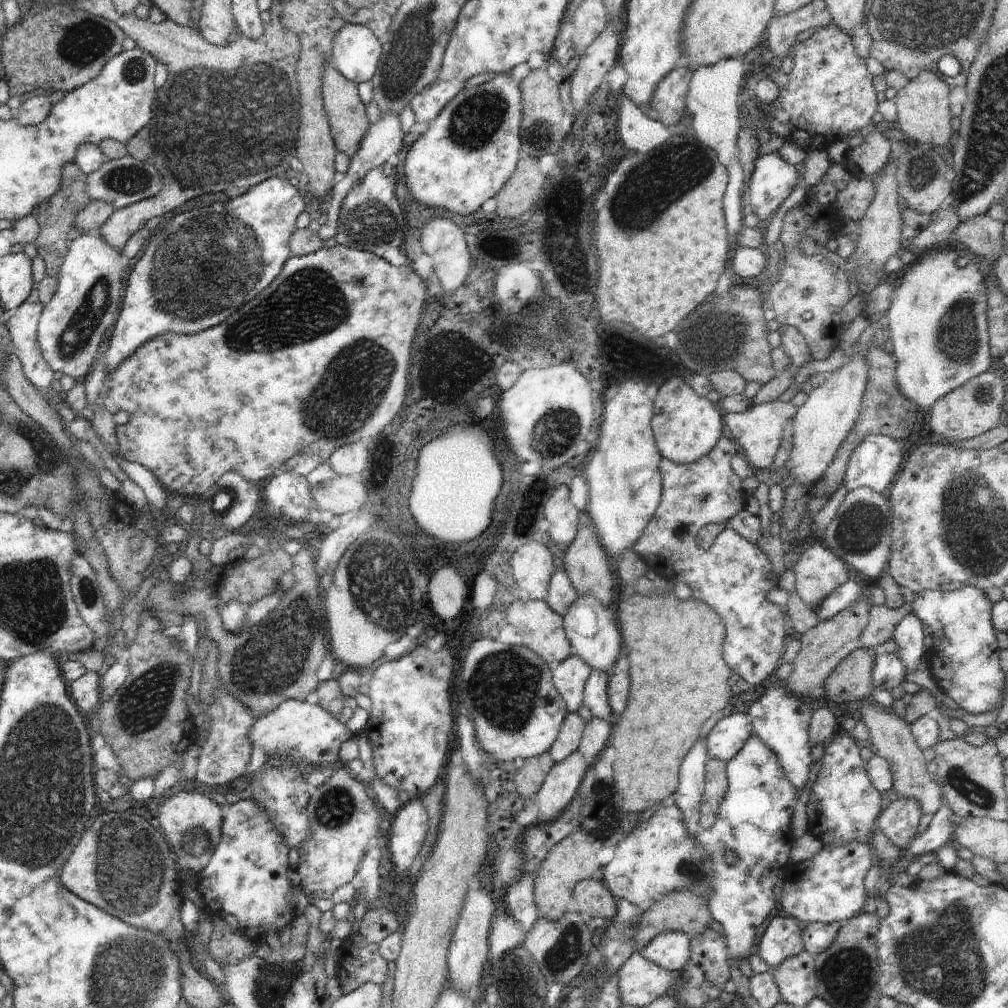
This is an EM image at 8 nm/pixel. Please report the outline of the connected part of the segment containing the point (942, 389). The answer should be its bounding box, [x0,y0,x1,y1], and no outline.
[885,245,992,412]

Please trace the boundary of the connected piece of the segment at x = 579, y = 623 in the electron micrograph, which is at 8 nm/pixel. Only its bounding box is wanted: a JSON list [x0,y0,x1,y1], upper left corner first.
[563,595,623,673]

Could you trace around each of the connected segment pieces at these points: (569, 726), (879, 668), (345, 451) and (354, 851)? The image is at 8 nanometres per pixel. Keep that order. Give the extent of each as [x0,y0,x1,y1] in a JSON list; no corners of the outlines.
[[549,713,584,762],[872,652,907,690],[328,444,368,476],[297,767,384,902]]

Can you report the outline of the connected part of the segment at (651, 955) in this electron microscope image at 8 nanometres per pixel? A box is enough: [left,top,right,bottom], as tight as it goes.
[638,931,691,974]

